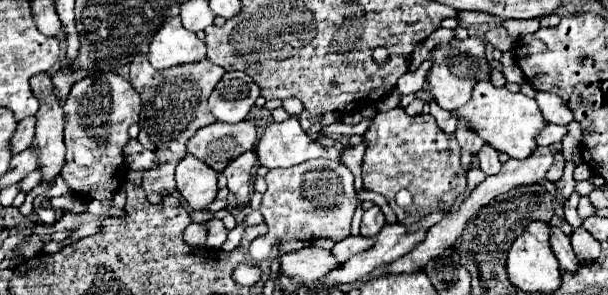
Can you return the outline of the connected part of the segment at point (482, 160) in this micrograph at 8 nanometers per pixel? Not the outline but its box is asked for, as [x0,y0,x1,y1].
[479,143,501,175]

